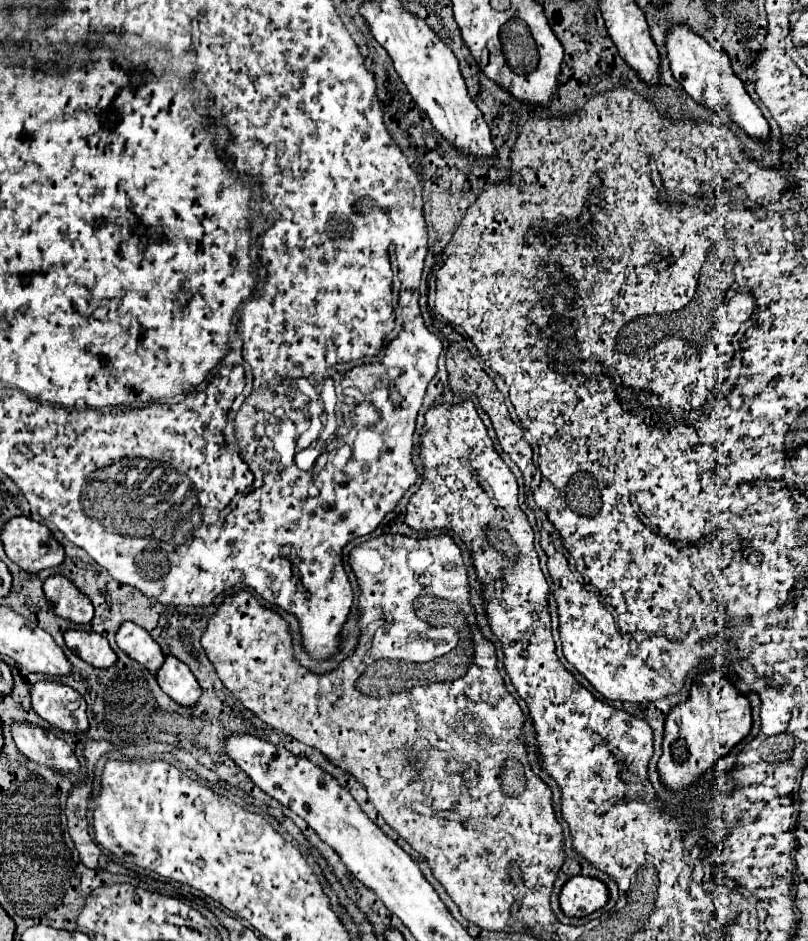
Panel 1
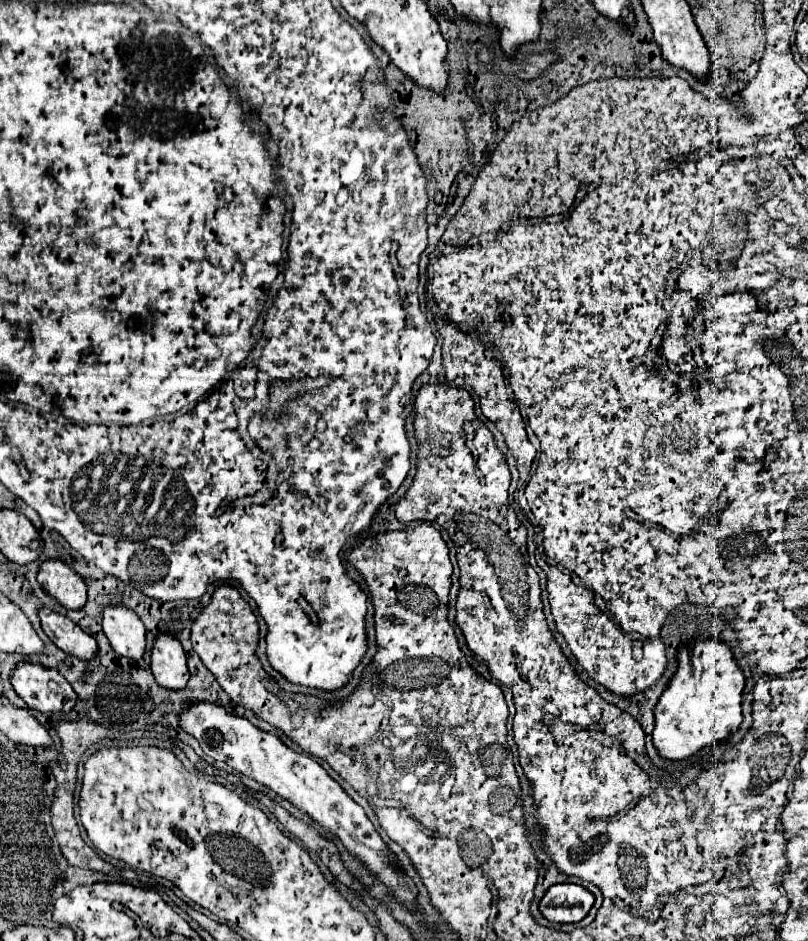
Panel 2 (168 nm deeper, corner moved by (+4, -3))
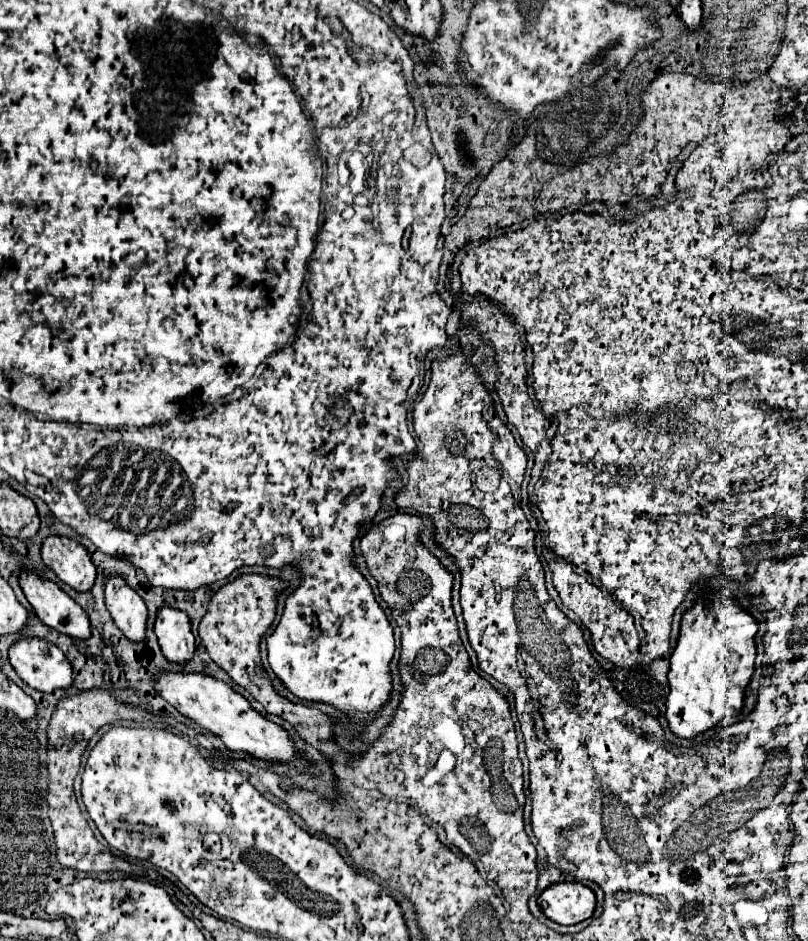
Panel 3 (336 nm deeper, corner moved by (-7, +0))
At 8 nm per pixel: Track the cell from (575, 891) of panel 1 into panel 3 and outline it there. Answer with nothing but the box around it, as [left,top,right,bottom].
[539,882,595,924]

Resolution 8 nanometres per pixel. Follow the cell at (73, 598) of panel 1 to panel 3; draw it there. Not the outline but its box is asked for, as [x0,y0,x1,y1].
[43,536,97,592]

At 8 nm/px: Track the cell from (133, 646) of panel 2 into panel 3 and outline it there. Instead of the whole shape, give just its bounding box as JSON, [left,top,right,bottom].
[105,576,147,642]

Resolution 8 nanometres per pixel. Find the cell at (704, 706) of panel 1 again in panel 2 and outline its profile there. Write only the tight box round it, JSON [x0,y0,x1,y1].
[652,639,744,759]

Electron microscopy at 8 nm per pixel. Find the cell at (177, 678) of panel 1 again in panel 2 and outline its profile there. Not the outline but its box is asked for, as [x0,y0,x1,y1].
[150,633,188,689]

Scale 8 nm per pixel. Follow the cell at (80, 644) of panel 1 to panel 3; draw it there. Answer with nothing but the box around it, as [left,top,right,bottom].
[21,572,91,640]

